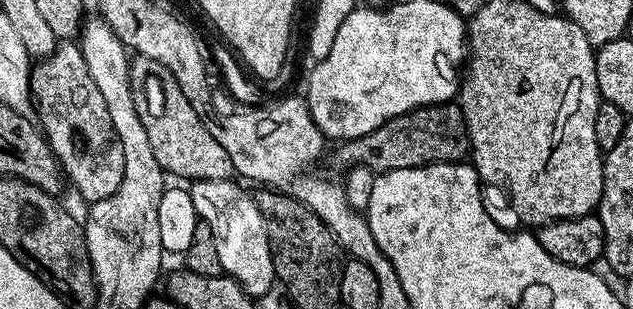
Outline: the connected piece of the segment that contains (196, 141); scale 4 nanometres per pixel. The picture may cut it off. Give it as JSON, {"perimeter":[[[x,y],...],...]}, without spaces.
{"perimeter":[[[136,55],[131,60],[129,82],[133,90],[133,106],[137,106],[137,114],[153,146],[153,155],[164,173],[171,175],[172,172],[186,182],[232,179],[229,154],[225,154],[221,142],[205,130],[197,110],[189,106],[189,98],[181,94],[181,86],[169,69],[161,66],[161,62],[153,62],[153,58]]]}

